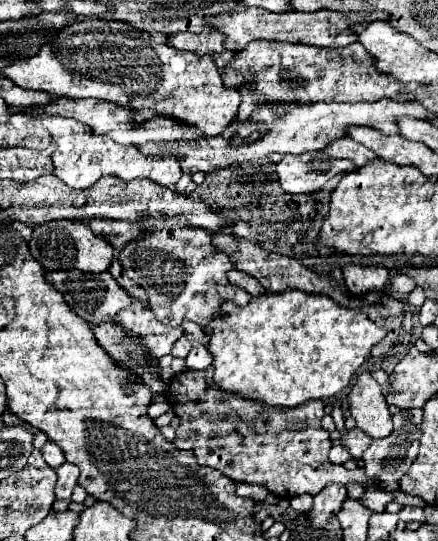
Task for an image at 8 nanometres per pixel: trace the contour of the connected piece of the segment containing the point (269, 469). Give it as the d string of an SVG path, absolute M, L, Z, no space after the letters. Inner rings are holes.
M212 368L186 370L176 374L166 382L164 396L172 404L174 414L180 418L174 446L178 450L194 450L200 466L216 468L234 482L260 484L278 498L294 498L298 494L314 496L330 482L348 484L354 480L358 484L364 484L366 480L362 468L360 472L352 472L328 460L328 450L332 448L332 442L328 432L322 428L322 416L324 416L322 400L308 400L308 404L300 404L300 408L266 408L264 404L258 404L254 400L220 392L212 380Z

